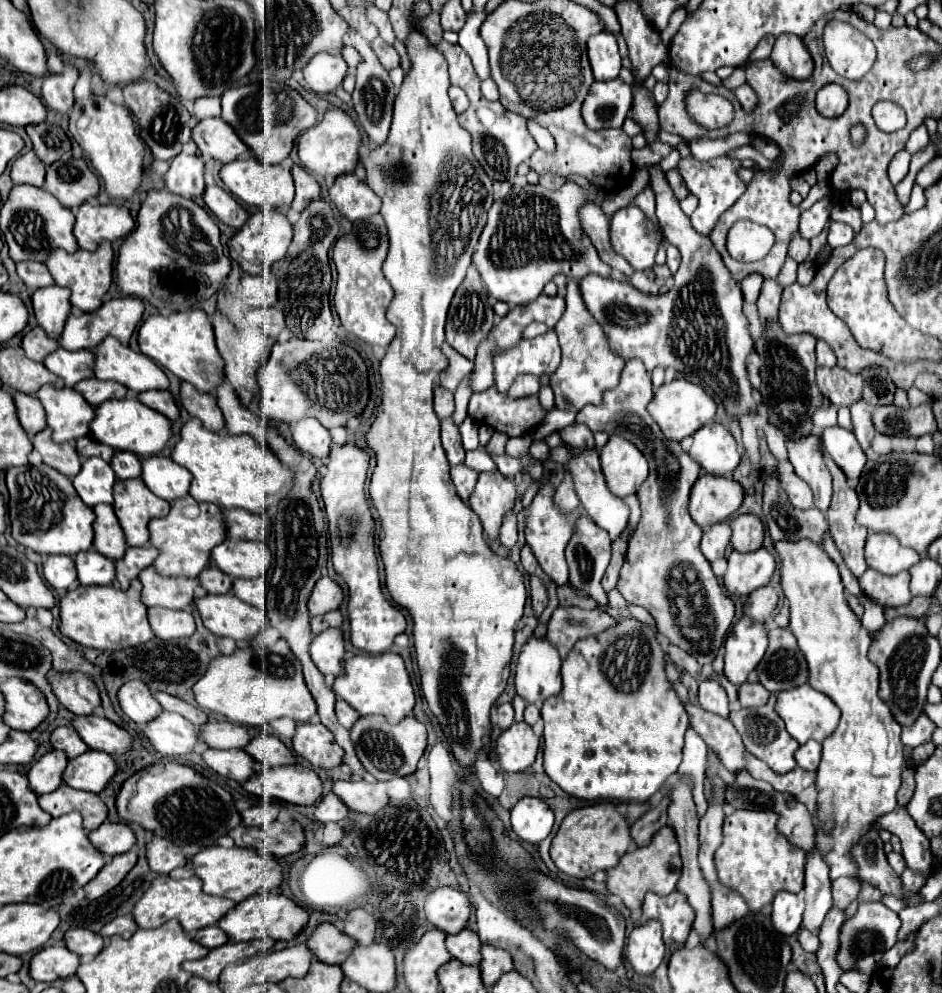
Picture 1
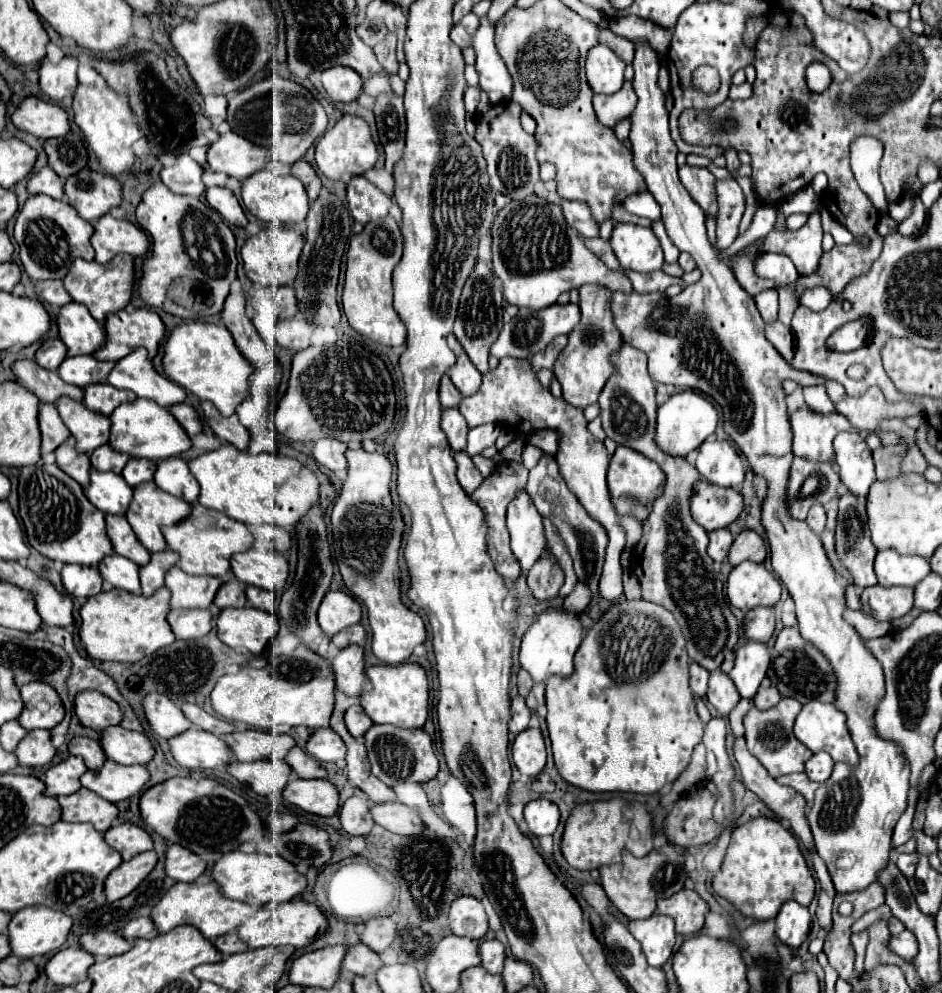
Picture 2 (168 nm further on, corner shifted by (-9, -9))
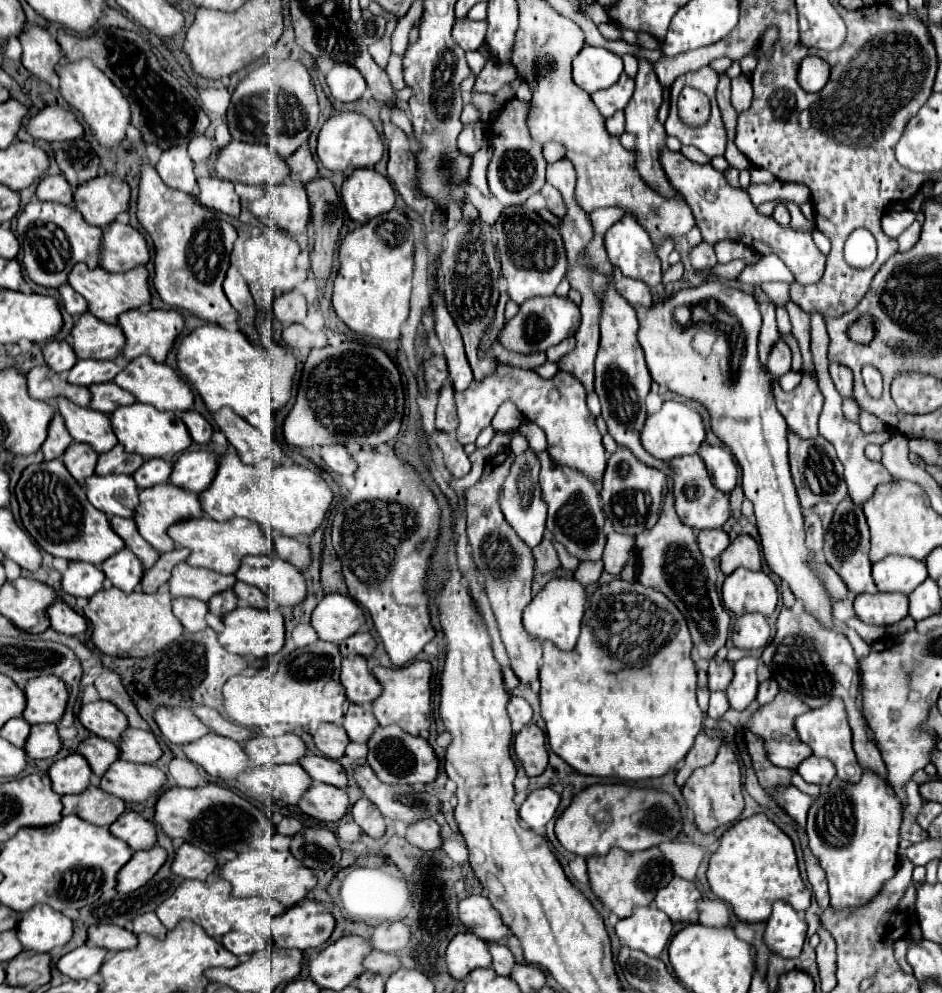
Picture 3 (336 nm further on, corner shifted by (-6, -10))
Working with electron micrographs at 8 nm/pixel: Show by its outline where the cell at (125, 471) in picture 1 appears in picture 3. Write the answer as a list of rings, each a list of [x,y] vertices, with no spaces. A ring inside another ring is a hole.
[[[151,458],[133,474],[133,478],[135,478],[137,486],[143,490],[143,488],[151,488],[157,484],[169,482],[171,472],[173,472],[173,460]]]

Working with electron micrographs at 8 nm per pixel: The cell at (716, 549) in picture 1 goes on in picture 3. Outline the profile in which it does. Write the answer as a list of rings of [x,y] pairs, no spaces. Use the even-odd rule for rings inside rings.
[[[719,528],[719,530],[701,530],[697,534],[697,544],[703,556],[707,558],[717,558],[727,546],[729,546],[729,536]]]

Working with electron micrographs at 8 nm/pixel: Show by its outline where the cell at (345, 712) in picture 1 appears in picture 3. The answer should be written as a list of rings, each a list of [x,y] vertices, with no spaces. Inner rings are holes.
[[[349,704],[349,710],[343,716],[343,728],[353,742],[367,742],[377,726],[379,724],[371,712],[371,706]]]

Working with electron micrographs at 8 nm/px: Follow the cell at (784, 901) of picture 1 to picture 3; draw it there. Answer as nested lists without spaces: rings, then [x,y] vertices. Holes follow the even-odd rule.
[[[783,900],[773,904],[773,912],[767,920],[767,930],[763,934],[765,944],[771,952],[783,958],[797,958],[801,954],[807,934],[807,924],[803,918]]]

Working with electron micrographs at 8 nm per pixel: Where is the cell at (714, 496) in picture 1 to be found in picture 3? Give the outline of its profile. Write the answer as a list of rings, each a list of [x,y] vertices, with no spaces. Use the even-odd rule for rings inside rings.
[[[693,454],[693,456],[673,458],[669,462],[669,468],[671,468],[673,496],[675,496],[675,510],[677,510],[677,516],[681,518],[681,522],[695,530],[721,528],[729,518],[729,498],[713,486],[701,456]]]

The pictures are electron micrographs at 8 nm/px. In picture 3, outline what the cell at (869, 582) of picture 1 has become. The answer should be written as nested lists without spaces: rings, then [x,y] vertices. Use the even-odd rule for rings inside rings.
[[[877,592],[855,596],[855,614],[865,624],[889,626],[907,616],[909,600],[899,592]]]

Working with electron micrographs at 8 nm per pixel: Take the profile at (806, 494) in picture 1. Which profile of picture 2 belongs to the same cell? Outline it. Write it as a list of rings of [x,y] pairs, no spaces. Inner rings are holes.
[[[812,505],[810,511],[808,511],[808,517],[806,517],[806,523],[808,527],[814,531],[814,533],[822,533],[824,525],[826,525],[826,511],[822,505]]]

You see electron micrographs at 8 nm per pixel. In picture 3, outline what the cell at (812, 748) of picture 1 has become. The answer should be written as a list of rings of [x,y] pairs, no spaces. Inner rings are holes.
[[[809,756],[805,758],[797,772],[811,784],[819,784],[819,786],[829,786],[831,780],[835,778],[835,766],[827,760],[827,758],[817,758],[817,756]]]

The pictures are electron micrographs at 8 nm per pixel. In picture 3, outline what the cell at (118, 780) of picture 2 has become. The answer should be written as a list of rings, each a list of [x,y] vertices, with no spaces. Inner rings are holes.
[[[117,760],[103,774],[99,786],[125,800],[127,804],[137,804],[157,794],[165,784],[165,772],[153,764],[133,764]]]

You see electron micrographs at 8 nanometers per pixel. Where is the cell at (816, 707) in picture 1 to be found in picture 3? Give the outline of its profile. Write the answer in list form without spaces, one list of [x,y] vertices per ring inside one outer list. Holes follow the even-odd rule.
[[[831,700],[829,704],[821,706],[821,708],[815,708],[807,714],[801,714],[797,718],[797,732],[799,732],[799,738],[811,746],[813,754],[815,756],[823,756],[823,758],[829,758],[835,768],[837,768],[837,776],[845,782],[851,782],[855,784],[857,780],[861,780],[861,766],[857,764],[857,758],[855,758],[855,752],[853,752],[853,742],[851,742],[851,728],[849,728],[849,722],[847,722],[847,712],[845,712],[845,706],[841,704],[841,700]]]

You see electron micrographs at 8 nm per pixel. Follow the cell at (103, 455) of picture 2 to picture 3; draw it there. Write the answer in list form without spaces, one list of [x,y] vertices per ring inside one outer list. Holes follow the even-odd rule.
[[[117,444],[113,450],[99,454],[99,462],[97,462],[97,474],[133,474],[137,472],[137,468],[141,468],[141,464],[145,462],[143,456],[137,454],[129,454],[121,448],[121,444]]]

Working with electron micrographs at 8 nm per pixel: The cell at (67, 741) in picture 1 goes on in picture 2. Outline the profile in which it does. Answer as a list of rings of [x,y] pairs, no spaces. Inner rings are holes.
[[[74,737],[68,743],[68,751],[70,751],[70,755],[82,757],[84,763],[86,763],[86,767],[92,769],[92,771],[98,769],[98,767],[102,767],[104,761],[106,761],[106,755],[104,755],[100,743],[94,741],[94,739],[88,739],[88,737]]]

